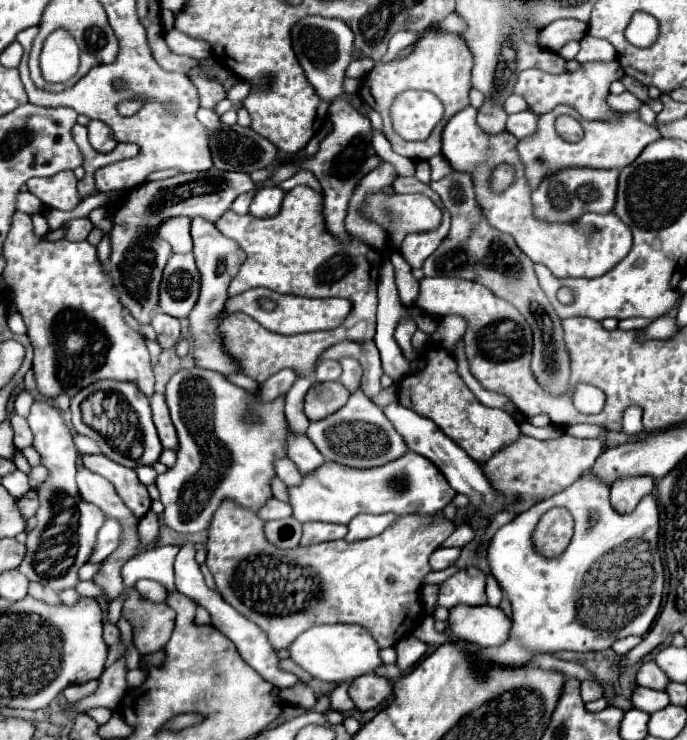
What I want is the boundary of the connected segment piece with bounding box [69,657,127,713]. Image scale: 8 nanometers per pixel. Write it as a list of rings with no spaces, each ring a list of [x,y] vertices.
[[[121,657],[119,661],[115,661],[111,667],[107,667],[99,679],[99,687],[95,689],[95,693],[91,693],[89,697],[83,697],[77,703],[71,703],[69,707],[77,713],[85,713],[89,709],[95,707],[105,707],[115,711],[119,701],[123,699],[125,691],[127,691],[127,681],[125,681],[125,657]]]

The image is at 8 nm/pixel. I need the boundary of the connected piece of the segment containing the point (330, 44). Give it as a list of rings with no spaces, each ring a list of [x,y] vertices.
[[[303,17],[291,29],[291,43],[293,51],[305,69],[309,83],[315,87],[321,99],[333,101],[343,91],[345,69],[351,63],[351,49],[353,49],[353,31],[341,19],[327,19],[327,17]]]

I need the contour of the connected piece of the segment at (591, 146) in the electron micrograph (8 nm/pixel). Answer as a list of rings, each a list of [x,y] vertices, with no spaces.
[[[637,111],[625,113],[623,119],[609,123],[609,127],[603,121],[583,121],[583,119],[577,119],[577,121],[583,125],[583,131],[585,131],[585,137],[577,143],[567,143],[557,135],[557,131],[553,127],[555,113],[539,115],[535,133],[519,139],[517,153],[525,165],[525,177],[527,177],[527,183],[531,189],[537,189],[543,179],[555,175],[557,171],[571,169],[571,167],[623,169],[637,159],[637,155],[643,151],[643,147],[647,147],[651,141],[655,141],[659,137],[659,131],[653,125],[645,125],[639,119]]]

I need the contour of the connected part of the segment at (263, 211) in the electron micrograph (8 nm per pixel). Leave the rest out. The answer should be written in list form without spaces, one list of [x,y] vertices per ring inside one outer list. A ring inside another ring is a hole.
[[[263,187],[255,193],[251,205],[249,205],[249,213],[255,217],[271,217],[281,209],[281,201],[283,201],[285,191],[281,187]]]

